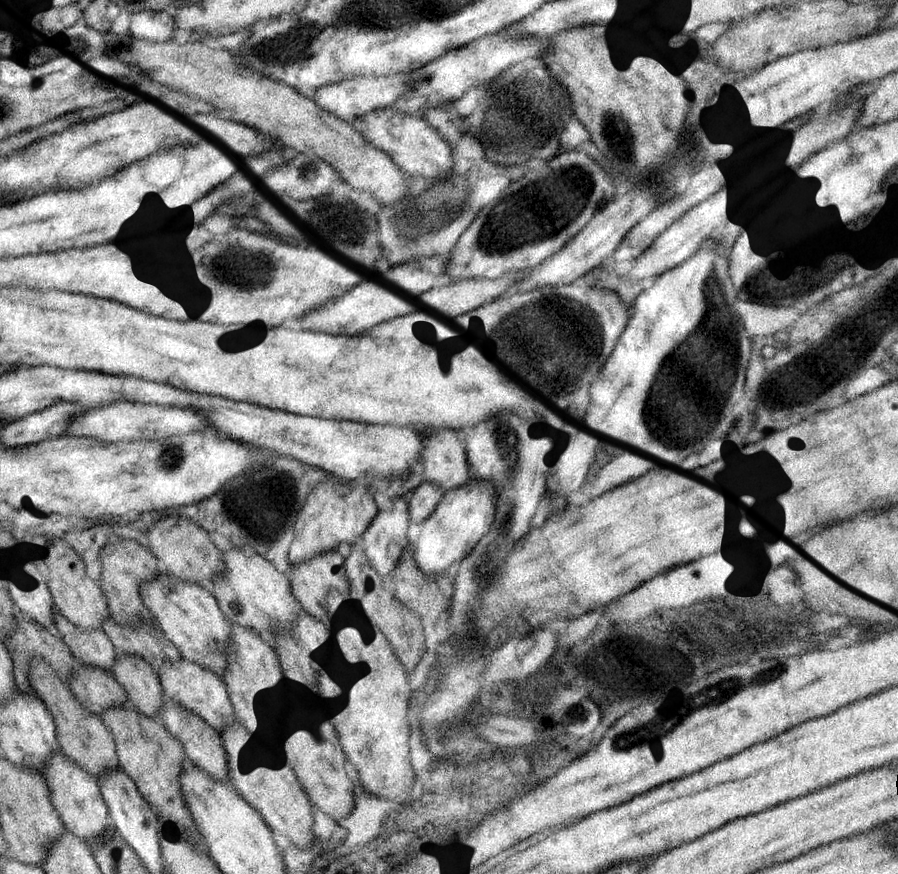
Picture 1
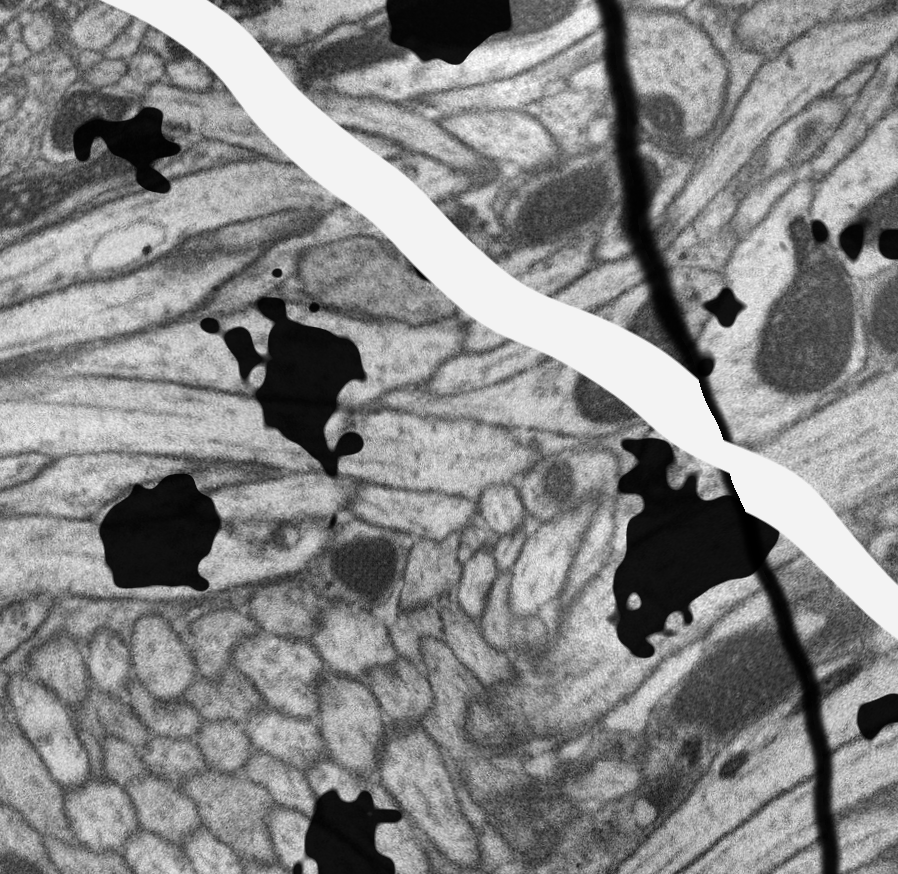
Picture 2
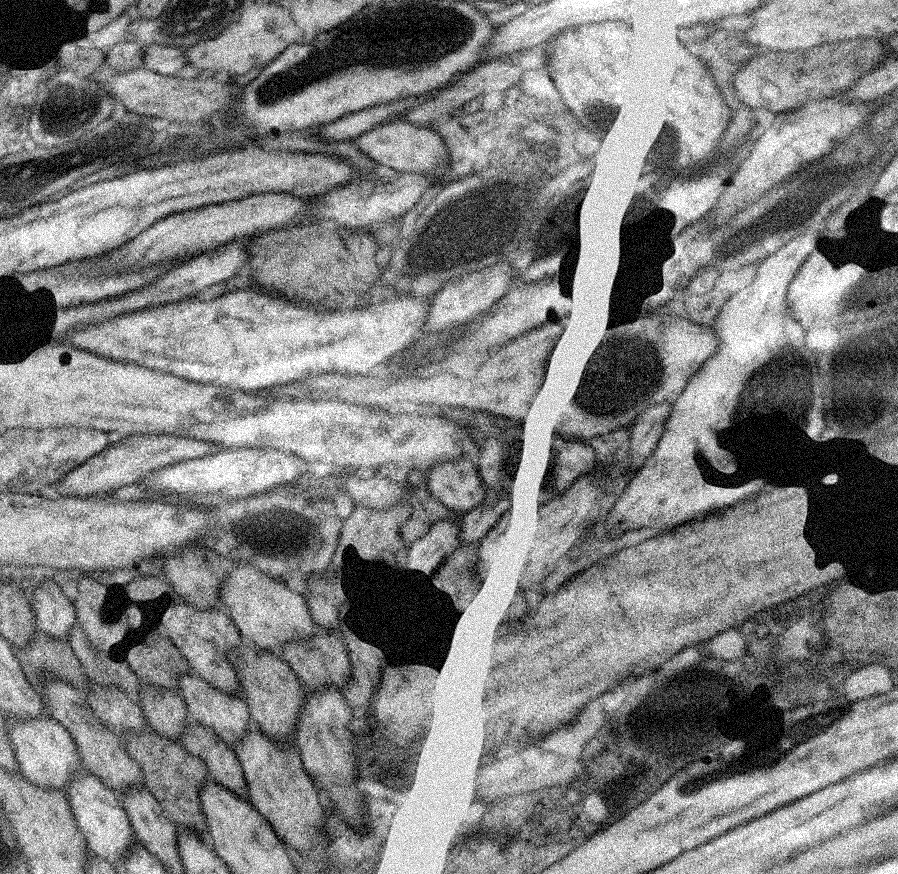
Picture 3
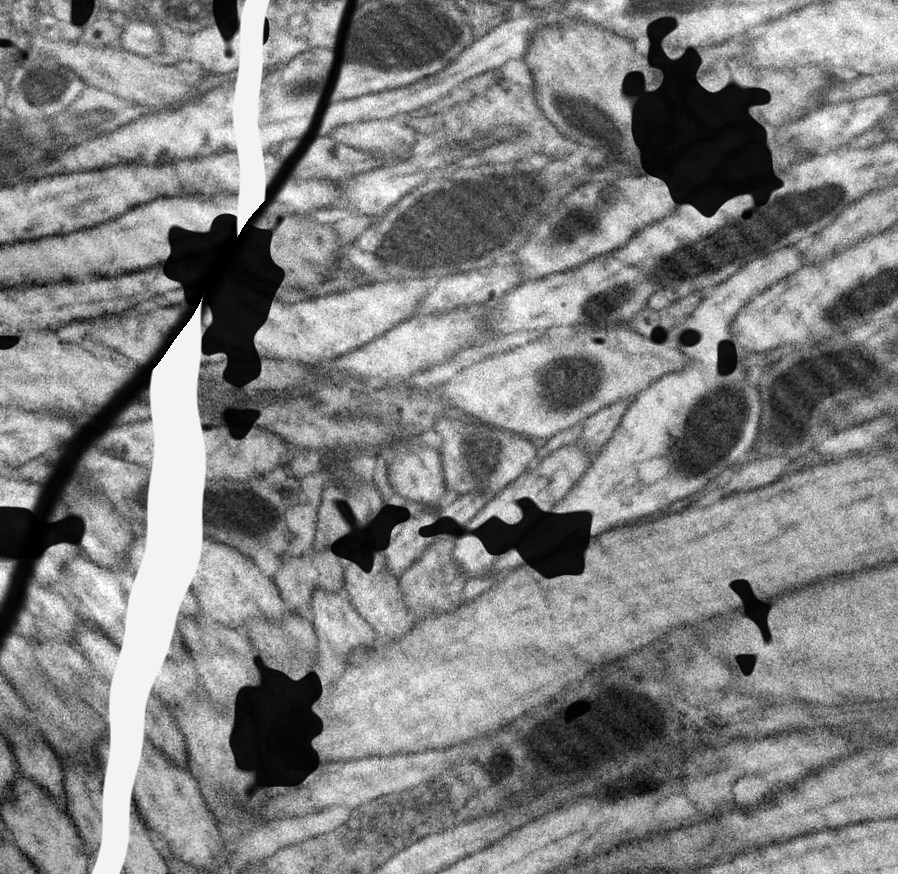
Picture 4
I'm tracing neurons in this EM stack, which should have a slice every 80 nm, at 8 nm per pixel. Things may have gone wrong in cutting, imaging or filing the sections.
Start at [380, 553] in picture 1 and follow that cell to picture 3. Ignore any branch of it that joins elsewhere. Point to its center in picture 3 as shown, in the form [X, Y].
[425, 556]

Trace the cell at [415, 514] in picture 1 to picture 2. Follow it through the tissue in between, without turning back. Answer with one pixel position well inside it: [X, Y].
[505, 552]

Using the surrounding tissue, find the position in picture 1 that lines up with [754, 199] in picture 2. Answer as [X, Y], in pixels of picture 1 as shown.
[678, 232]

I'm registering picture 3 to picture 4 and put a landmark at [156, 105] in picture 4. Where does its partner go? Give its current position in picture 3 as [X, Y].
[170, 121]

